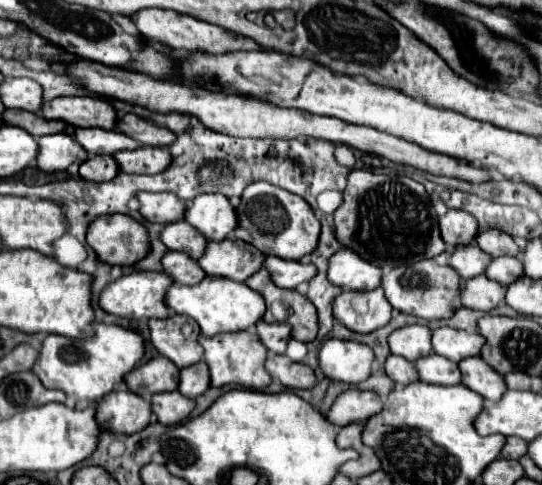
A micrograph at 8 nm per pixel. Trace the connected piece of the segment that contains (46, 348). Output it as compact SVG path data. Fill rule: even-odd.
M94 324L94 336L88 340L74 340L58 334L44 338L38 362L32 372L42 380L46 388L56 388L74 394L78 400L98 402L110 394L118 384L124 382L126 372L130 372L144 356L144 338L132 330L114 324Z

